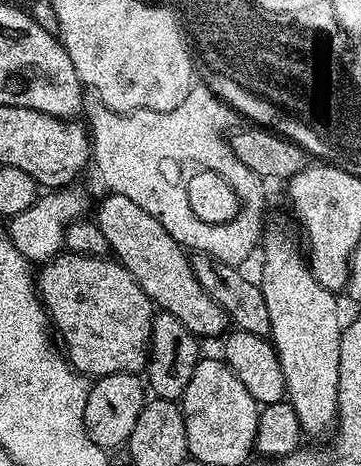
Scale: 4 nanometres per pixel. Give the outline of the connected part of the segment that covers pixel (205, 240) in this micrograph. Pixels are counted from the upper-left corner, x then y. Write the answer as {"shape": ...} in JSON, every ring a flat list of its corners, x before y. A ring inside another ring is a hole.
{"shape":[[174,161,168,163,166,173,164,173,164,189,160,193,160,217,158,225,174,237,185,249,192,253,209,255,218,261,222,261,231,267,240,267,252,255,252,250,259,248,262,243,262,232,264,227,264,187,259,175,255,175,242,161,230,163,225,181,232,186,236,192,236,216,225,223,211,223,210,221,201,221,199,217,194,217,194,209,190,209,190,197,186,197,188,183,182,183,184,180,184,167,186,163]]}

